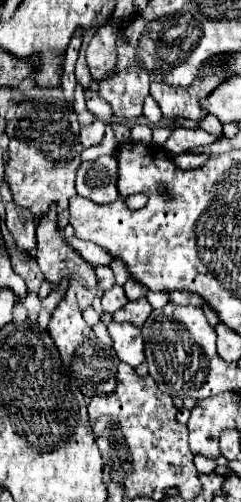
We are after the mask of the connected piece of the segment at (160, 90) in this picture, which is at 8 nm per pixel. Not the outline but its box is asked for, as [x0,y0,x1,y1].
[150,77,224,121]

